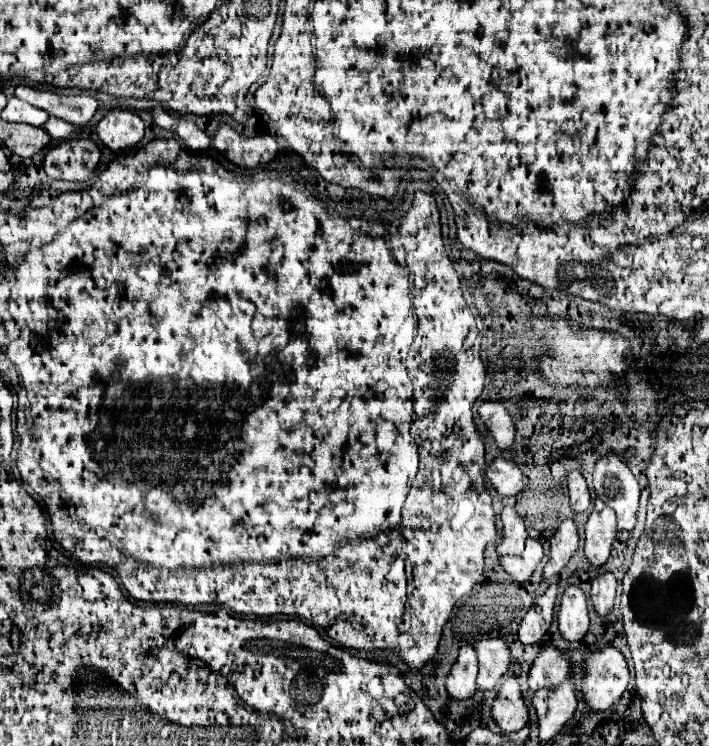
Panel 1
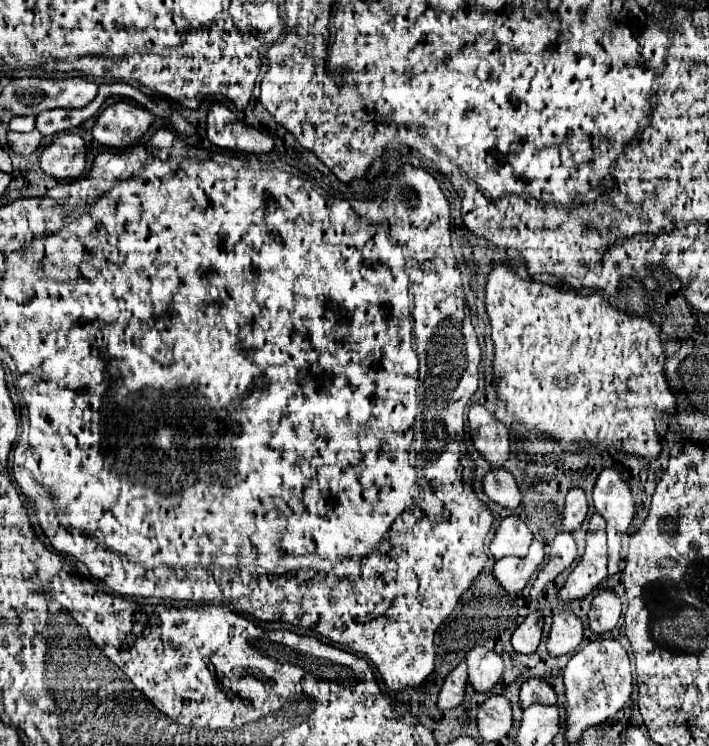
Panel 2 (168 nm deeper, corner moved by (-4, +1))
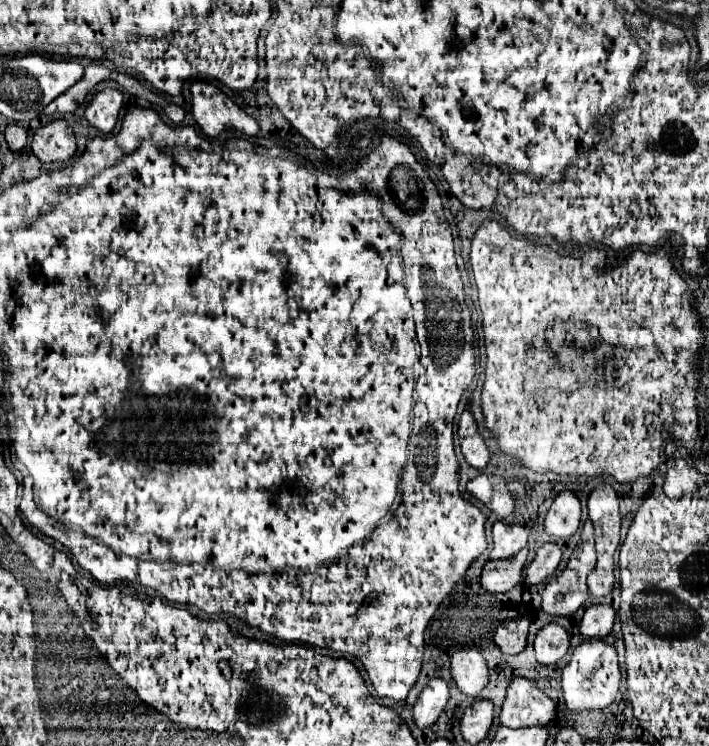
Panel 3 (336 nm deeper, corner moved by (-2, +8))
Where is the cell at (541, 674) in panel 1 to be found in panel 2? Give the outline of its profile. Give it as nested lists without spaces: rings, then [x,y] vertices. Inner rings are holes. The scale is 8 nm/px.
[[[530,677],[528,681],[522,683],[520,689],[520,705],[528,707],[532,703],[544,703],[544,705],[554,705],[558,701],[554,687],[544,681],[542,677]]]

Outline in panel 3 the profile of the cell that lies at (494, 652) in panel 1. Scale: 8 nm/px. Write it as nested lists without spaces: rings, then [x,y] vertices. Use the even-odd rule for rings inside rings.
[[[476,648],[458,650],[450,660],[454,686],[466,696],[478,696],[488,684],[488,666]]]

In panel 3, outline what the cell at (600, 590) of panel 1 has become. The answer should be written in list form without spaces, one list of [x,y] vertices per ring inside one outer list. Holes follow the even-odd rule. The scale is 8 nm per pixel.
[[[592,604],[592,606],[586,608],[578,630],[588,640],[592,640],[592,638],[604,640],[614,626],[614,618],[616,618],[616,612],[614,612],[612,606]]]

